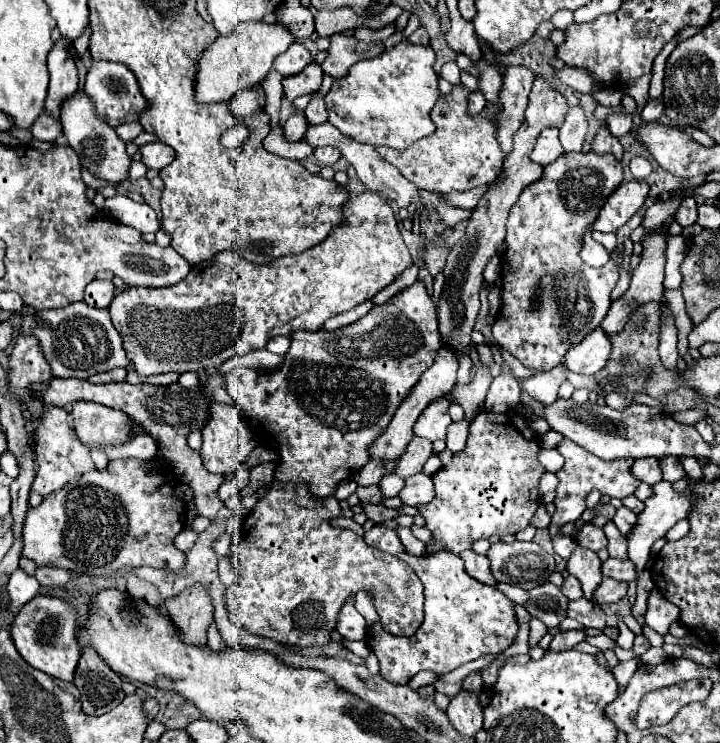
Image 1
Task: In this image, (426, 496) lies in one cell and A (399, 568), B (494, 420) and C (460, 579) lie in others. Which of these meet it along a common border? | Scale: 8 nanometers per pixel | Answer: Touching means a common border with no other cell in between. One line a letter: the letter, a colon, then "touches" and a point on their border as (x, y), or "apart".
A: apart
B: touches (434, 493)
C: apart

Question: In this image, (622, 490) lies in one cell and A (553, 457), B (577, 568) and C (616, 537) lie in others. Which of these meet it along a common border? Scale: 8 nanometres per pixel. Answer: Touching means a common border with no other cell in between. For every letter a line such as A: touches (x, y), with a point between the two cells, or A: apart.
A: touches (563, 458)
B: touches (571, 554)
C: apart

